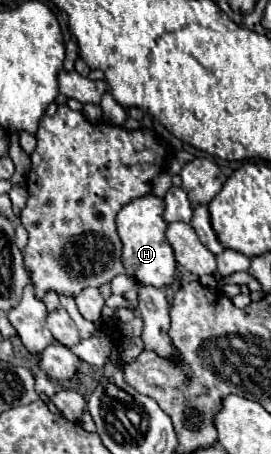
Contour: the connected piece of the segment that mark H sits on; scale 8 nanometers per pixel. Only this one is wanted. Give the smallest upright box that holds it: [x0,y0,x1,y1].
[116,195,176,289]

